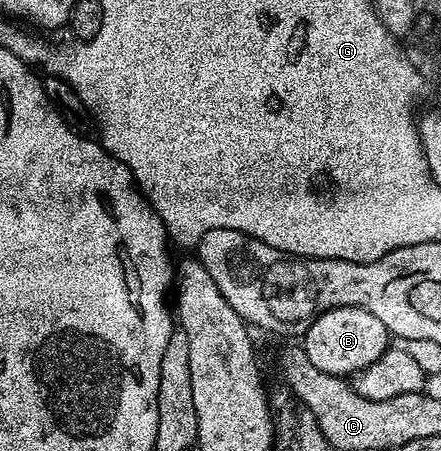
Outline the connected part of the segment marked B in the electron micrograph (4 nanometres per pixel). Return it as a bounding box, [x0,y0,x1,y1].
[302,306,390,376]

